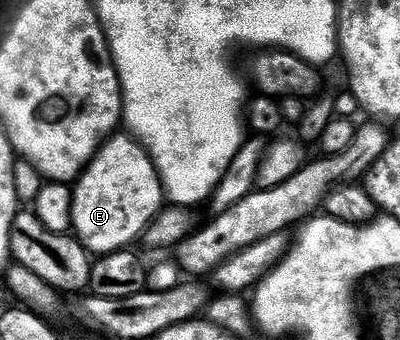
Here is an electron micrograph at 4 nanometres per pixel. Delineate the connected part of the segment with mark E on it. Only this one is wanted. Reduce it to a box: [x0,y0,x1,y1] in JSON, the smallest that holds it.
[72,132,164,255]

